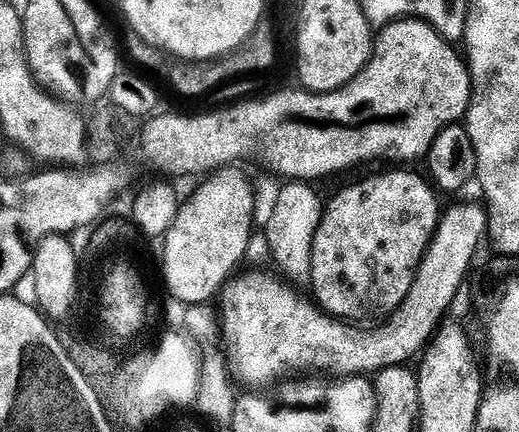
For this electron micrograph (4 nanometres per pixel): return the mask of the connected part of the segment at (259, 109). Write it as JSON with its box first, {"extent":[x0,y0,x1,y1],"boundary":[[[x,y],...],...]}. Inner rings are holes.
{"extent":[181,18,475,182],"boundary":[[[402,18],[399,20],[394,20],[392,24],[384,25],[384,27],[380,29],[379,35],[375,40],[373,59],[369,61],[369,64],[364,68],[363,71],[361,71],[361,73],[359,73],[358,76],[356,76],[355,79],[353,79],[353,81],[351,81],[350,84],[345,84],[337,92],[311,92],[308,90],[300,90],[301,92],[277,92],[274,94],[274,96],[265,96],[262,98],[262,100],[249,100],[246,102],[246,104],[237,104],[234,106],[234,108],[223,109],[222,112],[205,112],[202,114],[202,116],[199,116],[199,114],[189,114],[189,144],[185,144],[185,152],[181,152],[181,178],[201,178],[205,176],[201,168],[193,168],[193,160],[213,160],[213,164],[218,164],[220,169],[224,169],[226,166],[236,165],[238,163],[236,160],[249,160],[252,158],[252,156],[258,156],[259,159],[266,160],[266,162],[269,163],[279,175],[289,176],[285,178],[288,178],[290,181],[317,182],[315,180],[321,180],[324,178],[324,176],[333,176],[336,174],[336,172],[345,172],[348,170],[348,168],[357,168],[360,166],[360,164],[369,164],[372,162],[372,160],[381,160],[384,158],[384,156],[390,156],[390,158],[393,160],[417,160],[420,158],[420,156],[421,159],[428,157],[429,151],[432,150],[433,143],[435,143],[437,136],[440,135],[445,128],[449,128],[466,119],[469,106],[473,103],[473,98],[475,95],[473,90],[473,78],[469,75],[468,63],[466,63],[466,61],[463,59],[462,53],[460,56],[460,54],[457,53],[456,50],[453,49],[443,37],[440,36],[440,34],[442,33],[438,31],[433,24],[426,22],[421,18]]]}

